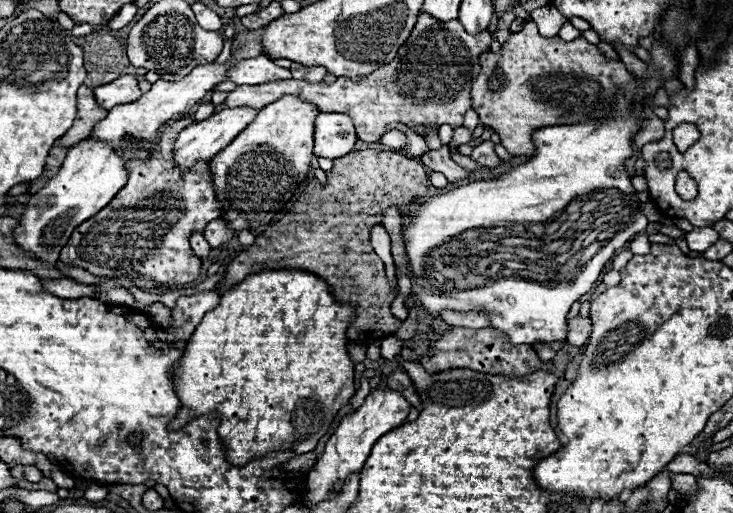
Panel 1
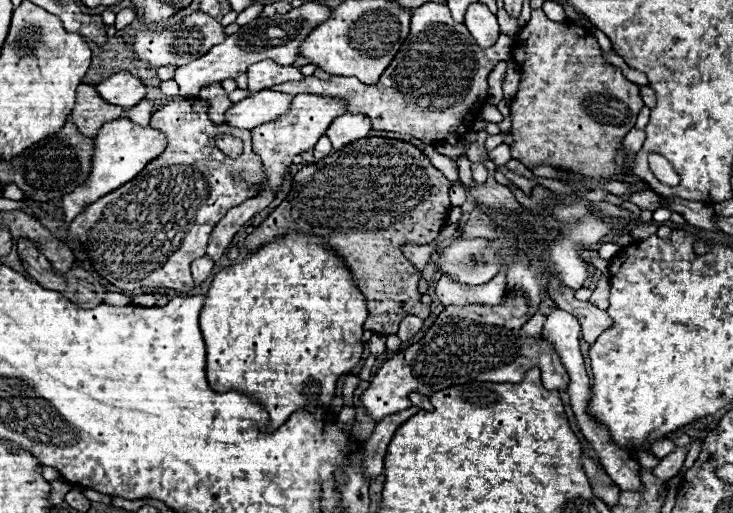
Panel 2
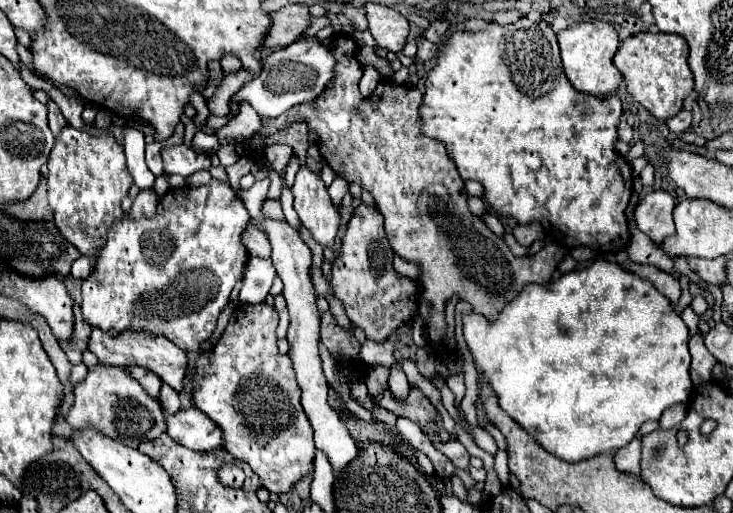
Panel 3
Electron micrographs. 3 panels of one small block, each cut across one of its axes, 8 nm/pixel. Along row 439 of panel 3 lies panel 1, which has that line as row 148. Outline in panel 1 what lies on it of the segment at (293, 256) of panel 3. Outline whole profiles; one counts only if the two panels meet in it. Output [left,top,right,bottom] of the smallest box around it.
[314,112,356,158]

